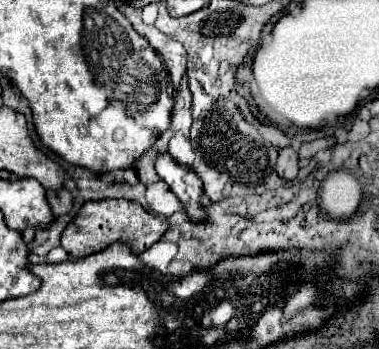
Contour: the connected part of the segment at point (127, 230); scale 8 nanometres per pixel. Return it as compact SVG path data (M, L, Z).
M100 200L100 202L86 202L80 208L80 212L72 218L72 222L66 226L60 240L62 240L62 248L72 258L84 258L96 254L114 242L122 242L130 246L134 254L142 254L146 248L150 248L154 242L160 240L160 236L166 232L166 226L168 226L166 220L146 212L138 202Z

